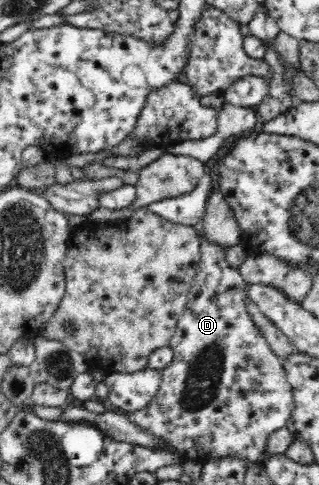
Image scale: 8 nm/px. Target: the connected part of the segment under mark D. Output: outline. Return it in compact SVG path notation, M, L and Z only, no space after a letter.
M199 227L198 230L198 270L187 294L185 310L180 314L168 344L173 351L173 360L160 370L159 390L145 408L131 412L116 408L114 412L167 443L167 448L176 450L185 460L203 465L211 459L237 457L262 464L267 456L268 438L285 427L293 414L294 396L286 377L285 360L271 350L248 313L245 306L248 285L238 270L225 261L227 248L207 240Z

